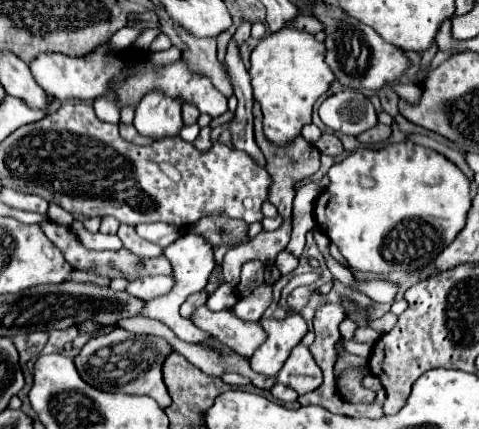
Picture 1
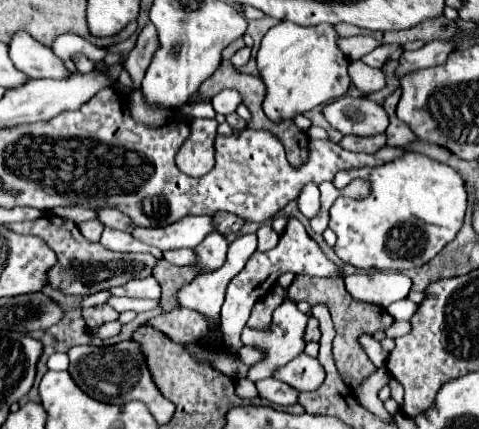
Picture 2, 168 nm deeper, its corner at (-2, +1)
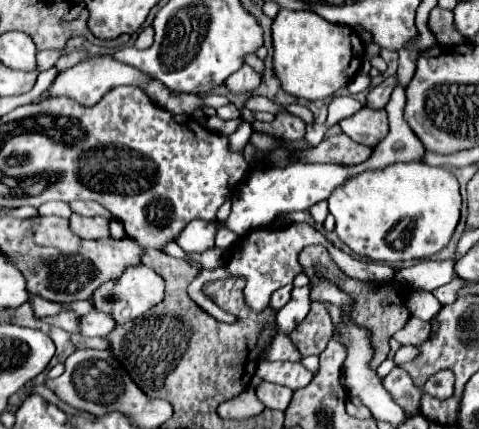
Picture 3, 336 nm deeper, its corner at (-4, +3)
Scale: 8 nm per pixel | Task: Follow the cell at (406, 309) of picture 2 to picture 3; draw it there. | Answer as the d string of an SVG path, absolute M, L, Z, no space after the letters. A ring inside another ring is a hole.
M413 292L405 306L411 316L417 316L421 320L431 320L437 314L437 308L441 308L439 300L431 292Z

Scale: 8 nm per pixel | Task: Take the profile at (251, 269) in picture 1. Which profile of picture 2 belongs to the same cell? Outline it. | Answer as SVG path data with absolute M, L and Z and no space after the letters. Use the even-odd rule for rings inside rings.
M264 224L256 232L258 239L257 250L267 251L274 248L279 242L280 235L277 234L271 227L271 225Z

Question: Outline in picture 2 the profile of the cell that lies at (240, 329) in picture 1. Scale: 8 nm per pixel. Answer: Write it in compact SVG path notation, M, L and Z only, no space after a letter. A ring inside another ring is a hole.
M177 308L175 312L159 314L147 324L173 336L175 342L195 342L209 332L207 320L203 320L197 312L191 312L189 308Z

